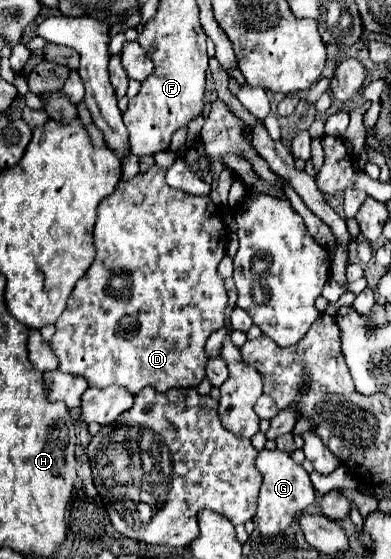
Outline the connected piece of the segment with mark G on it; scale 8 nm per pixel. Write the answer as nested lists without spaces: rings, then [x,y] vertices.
[[[261,450],[255,458],[255,468],[263,476],[263,484],[257,498],[257,510],[253,516],[253,522],[263,538],[271,538],[277,534],[283,534],[295,518],[305,512],[315,502],[315,488],[309,480],[309,474],[303,470],[303,466],[297,466],[289,454],[281,450]]]

